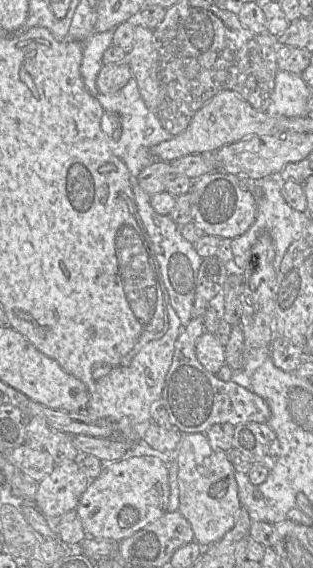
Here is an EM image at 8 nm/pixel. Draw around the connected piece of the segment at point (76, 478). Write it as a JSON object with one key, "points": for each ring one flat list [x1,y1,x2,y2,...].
{"points":[[79,460,58,464,49,475,38,482,36,507,47,519,58,520,77,508,91,481]]}

